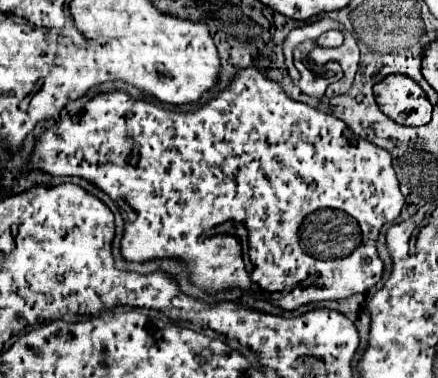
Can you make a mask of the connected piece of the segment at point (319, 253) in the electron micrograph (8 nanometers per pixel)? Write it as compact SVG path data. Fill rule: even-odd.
M254 66L238 70L232 76L228 88L218 92L212 100L208 100L206 104L202 104L194 112L164 110L148 100L132 98L124 90L100 92L86 102L86 122L70 122L68 132L64 132L64 128L58 128L56 132L46 130L44 134L40 134L36 138L36 146L28 158L28 164L20 172L28 174L32 170L40 170L50 176L80 176L80 178L88 180L90 184L98 186L110 198L122 198L124 202L128 202L130 208L138 212L138 216L136 216L136 222L130 222L122 234L120 252L122 252L124 260L128 260L128 262L150 262L150 260L160 260L160 258L182 260L190 270L190 278L192 278L194 286L198 286L206 294L218 294L222 290L236 290L236 288L248 290L250 284L254 282L266 292L276 292L278 296L282 294L280 306L284 310L296 310L304 304L322 302L322 300L340 300L340 298L348 298L352 294L360 294L360 292L366 292L368 288L372 288L380 280L382 268L384 268L382 260L376 254L376 240L378 240L380 228L382 228L382 224L396 220L400 216L402 206L404 206L404 198L398 188L398 180L396 180L396 174L392 168L390 154L384 148L378 148L372 142L362 140L360 136L354 138L354 134L348 130L348 126L342 120L338 120L336 116L320 112L308 104L302 104L302 102L288 98L286 92L278 86L278 82L268 80ZM229 219L234 222L242 222L248 230L248 256L250 256L250 264L252 264L250 272L244 268L242 248L236 242L236 238L232 238L232 236L212 236L212 238L204 238L204 240L200 238L204 232L212 230L218 224L228 222Z

